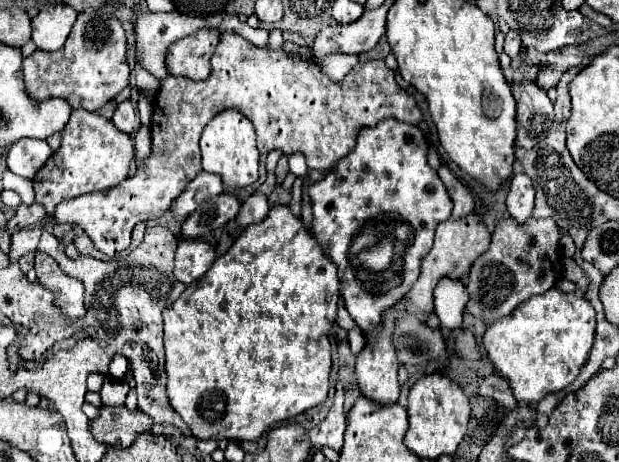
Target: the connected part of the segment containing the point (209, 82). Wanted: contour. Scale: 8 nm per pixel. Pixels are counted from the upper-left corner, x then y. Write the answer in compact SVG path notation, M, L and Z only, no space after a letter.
M224 32L212 56L212 74L206 80L192 82L190 78L176 76L162 82L162 88L154 102L154 116L152 116L152 154L144 162L144 168L136 170L134 176L126 178L108 192L84 194L82 198L62 202L56 208L56 212L50 216L50 220L58 224L78 224L90 236L94 246L100 252L106 252L108 256L116 256L118 252L126 250L130 246L132 228L138 222L148 222L168 212L170 202L174 202L174 198L178 198L184 186L190 180L194 180L194 176L202 170L198 140L204 132L204 126L218 112L226 108L242 112L254 124L258 136L258 150L262 154L268 154L274 148L282 150L284 154L302 152L306 156L308 168L322 172L330 172L336 166L336 162L352 150L354 134L362 126L376 126L380 120L386 118L396 118L412 126L418 126L418 122L422 120L422 112L414 96L396 84L394 70L390 70L382 60L358 62L350 70L350 74L336 84L320 72L320 68L312 58L290 58L280 54L278 50L262 50L236 32Z

